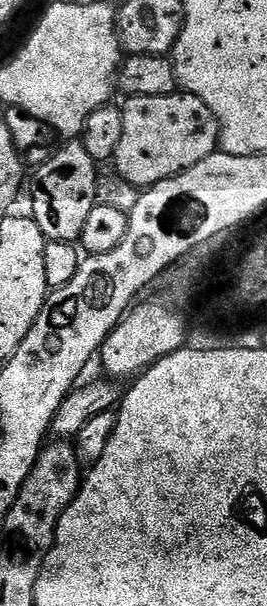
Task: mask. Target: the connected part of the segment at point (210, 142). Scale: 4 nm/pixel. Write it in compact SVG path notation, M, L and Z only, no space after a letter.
M174 93L159 97L128 96L124 100L123 138L113 155L112 166L131 185L139 189L154 187L159 181L175 177L191 165L199 165L207 157L218 154L221 141L219 121L199 97L188 93Z

